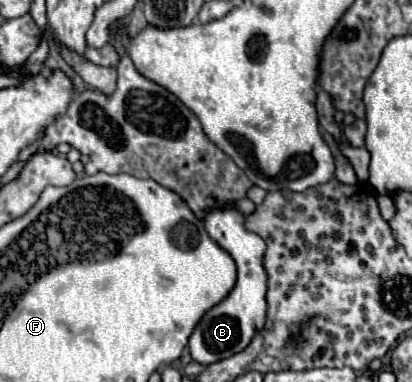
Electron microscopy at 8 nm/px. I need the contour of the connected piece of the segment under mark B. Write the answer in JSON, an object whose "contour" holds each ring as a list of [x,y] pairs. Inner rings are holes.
{"contour":[[[228,206],[212,208],[206,212],[202,222],[204,222],[204,228],[210,234],[210,238],[214,242],[218,242],[234,258],[236,268],[238,268],[236,284],[230,290],[230,294],[202,316],[202,320],[196,324],[194,332],[188,340],[192,360],[208,366],[212,362],[218,362],[220,358],[230,358],[232,354],[238,354],[240,350],[244,350],[244,346],[248,346],[248,342],[252,340],[252,334],[256,334],[256,330],[264,328],[266,274],[264,274],[264,266],[262,266],[264,240],[258,234],[244,230],[244,216],[240,212],[236,212]]]}

